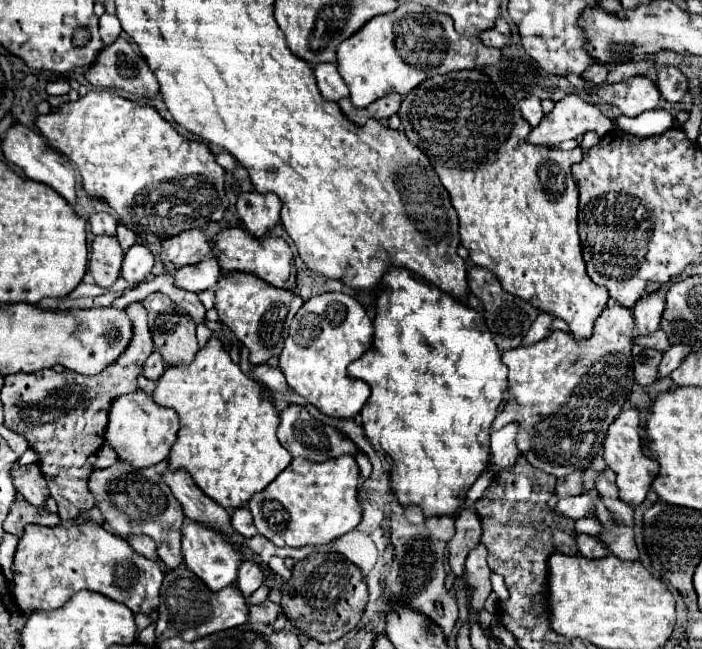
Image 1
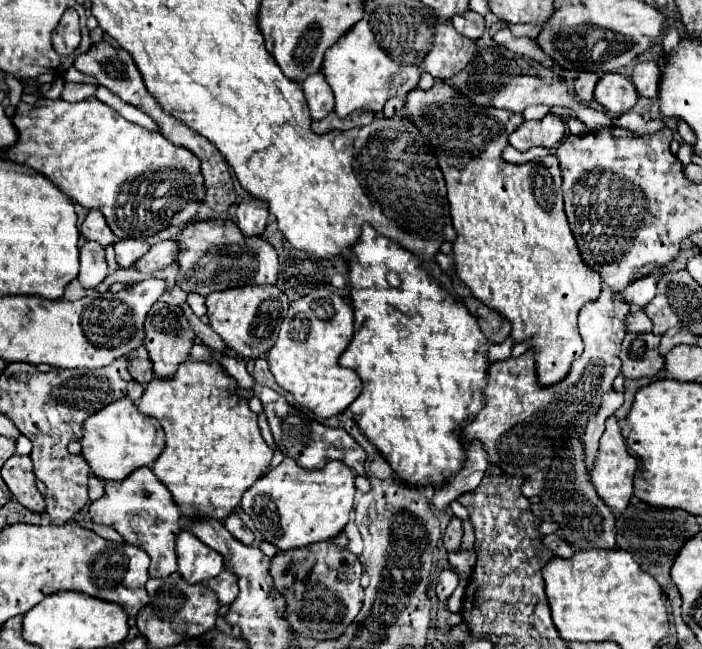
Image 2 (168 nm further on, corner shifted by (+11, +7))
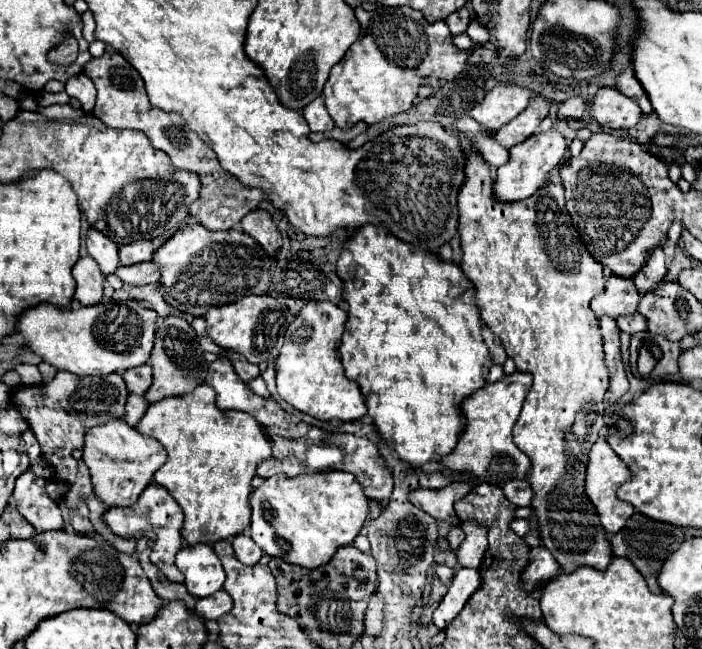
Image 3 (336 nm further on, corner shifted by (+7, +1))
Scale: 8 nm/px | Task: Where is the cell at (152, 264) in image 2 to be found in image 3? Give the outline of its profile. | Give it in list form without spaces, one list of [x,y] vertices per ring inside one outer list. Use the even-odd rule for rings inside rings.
[[[140,262],[136,266],[118,266],[114,272],[124,284],[130,286],[146,286],[154,284],[160,278],[160,272],[156,270],[154,262]]]

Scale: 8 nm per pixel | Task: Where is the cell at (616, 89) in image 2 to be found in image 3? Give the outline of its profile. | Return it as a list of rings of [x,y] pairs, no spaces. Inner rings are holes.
[[[600,88],[592,98],[590,116],[604,128],[628,130],[636,126],[642,110],[632,98],[620,94],[616,88]]]

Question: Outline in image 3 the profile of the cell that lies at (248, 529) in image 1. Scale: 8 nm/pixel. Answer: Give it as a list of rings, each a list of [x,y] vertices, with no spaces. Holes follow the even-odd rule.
[[[240,534],[232,540],[232,548],[234,548],[234,554],[236,558],[244,564],[244,566],[254,566],[258,564],[258,560],[262,558],[262,550],[252,542],[250,536],[246,534]]]

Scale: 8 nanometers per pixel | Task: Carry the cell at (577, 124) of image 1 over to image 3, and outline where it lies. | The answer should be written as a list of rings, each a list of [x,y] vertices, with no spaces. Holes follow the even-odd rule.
[[[548,130],[530,136],[522,144],[510,148],[510,160],[496,170],[496,180],[492,184],[494,198],[500,202],[518,202],[530,198],[538,188],[546,186],[550,170],[564,158],[566,158],[566,140],[562,138],[560,132]]]

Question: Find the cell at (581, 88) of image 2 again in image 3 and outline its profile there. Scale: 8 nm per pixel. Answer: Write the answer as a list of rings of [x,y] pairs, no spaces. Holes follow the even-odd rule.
[[[568,98],[556,112],[558,118],[564,118],[564,120],[580,120],[582,114],[588,110],[588,104],[582,100],[582,98]]]

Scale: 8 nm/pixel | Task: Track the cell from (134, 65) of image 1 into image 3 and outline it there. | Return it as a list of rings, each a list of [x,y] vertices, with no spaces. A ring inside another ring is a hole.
[[[112,52],[100,58],[92,58],[84,66],[84,74],[94,82],[98,90],[96,106],[92,112],[96,118],[100,118],[106,126],[112,126],[112,128],[134,128],[134,130],[144,132],[156,150],[162,150],[170,156],[176,168],[198,172],[202,188],[200,188],[198,200],[190,206],[190,216],[194,216],[202,226],[206,226],[208,230],[230,230],[248,212],[256,210],[258,204],[266,198],[264,190],[248,188],[236,176],[224,172],[220,162],[216,160],[214,150],[208,148],[200,140],[200,136],[186,126],[180,114],[176,116],[174,112],[164,112],[150,106],[140,74],[136,72],[134,66],[126,62],[122,54]]]

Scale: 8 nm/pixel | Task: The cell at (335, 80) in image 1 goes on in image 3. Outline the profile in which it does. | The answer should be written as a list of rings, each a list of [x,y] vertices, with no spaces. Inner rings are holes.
[[[318,96],[312,104],[308,104],[304,108],[304,118],[306,118],[312,132],[328,132],[334,128],[334,122],[332,122],[328,110],[324,108],[322,96]]]

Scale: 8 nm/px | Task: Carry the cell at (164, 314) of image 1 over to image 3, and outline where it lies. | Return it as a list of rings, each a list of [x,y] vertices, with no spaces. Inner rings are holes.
[[[170,316],[164,320],[162,328],[156,330],[156,344],[154,344],[154,352],[150,358],[150,366],[152,366],[154,380],[152,380],[152,386],[144,394],[144,398],[150,404],[156,404],[156,402],[170,398],[170,396],[188,394],[204,382],[208,362],[204,360],[204,352],[200,348],[194,328],[184,318]]]

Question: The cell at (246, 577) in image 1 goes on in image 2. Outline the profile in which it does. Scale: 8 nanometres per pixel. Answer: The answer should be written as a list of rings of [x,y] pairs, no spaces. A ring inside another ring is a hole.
[[[226,568],[216,576],[210,578],[206,582],[208,588],[212,588],[218,594],[218,600],[222,604],[232,604],[234,598],[238,596],[238,584],[236,584],[236,576],[232,576],[232,572],[228,572]]]

